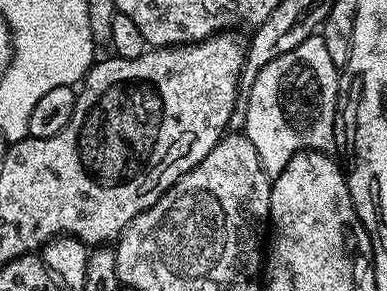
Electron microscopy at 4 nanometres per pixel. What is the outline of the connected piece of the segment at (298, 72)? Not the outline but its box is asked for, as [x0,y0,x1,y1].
[245,34,341,178]

